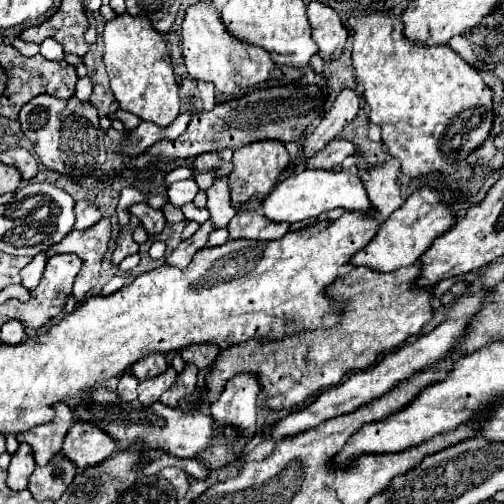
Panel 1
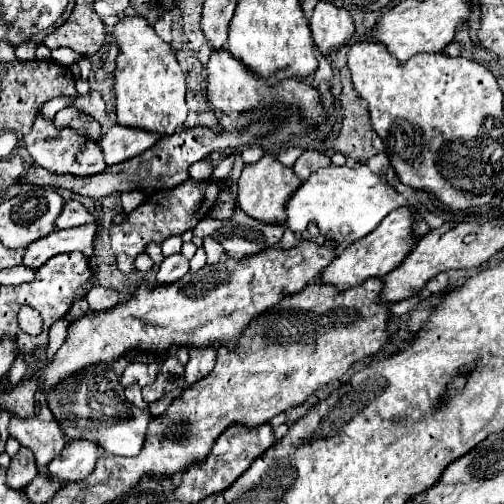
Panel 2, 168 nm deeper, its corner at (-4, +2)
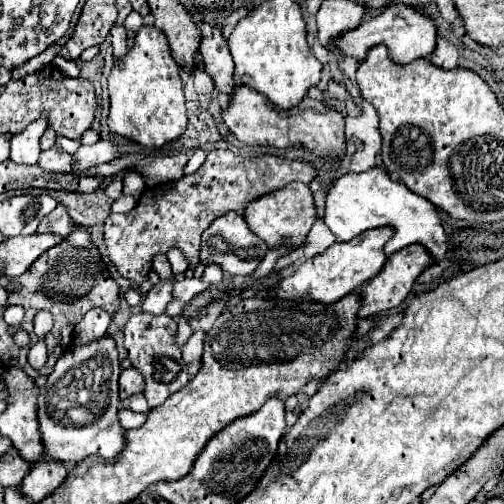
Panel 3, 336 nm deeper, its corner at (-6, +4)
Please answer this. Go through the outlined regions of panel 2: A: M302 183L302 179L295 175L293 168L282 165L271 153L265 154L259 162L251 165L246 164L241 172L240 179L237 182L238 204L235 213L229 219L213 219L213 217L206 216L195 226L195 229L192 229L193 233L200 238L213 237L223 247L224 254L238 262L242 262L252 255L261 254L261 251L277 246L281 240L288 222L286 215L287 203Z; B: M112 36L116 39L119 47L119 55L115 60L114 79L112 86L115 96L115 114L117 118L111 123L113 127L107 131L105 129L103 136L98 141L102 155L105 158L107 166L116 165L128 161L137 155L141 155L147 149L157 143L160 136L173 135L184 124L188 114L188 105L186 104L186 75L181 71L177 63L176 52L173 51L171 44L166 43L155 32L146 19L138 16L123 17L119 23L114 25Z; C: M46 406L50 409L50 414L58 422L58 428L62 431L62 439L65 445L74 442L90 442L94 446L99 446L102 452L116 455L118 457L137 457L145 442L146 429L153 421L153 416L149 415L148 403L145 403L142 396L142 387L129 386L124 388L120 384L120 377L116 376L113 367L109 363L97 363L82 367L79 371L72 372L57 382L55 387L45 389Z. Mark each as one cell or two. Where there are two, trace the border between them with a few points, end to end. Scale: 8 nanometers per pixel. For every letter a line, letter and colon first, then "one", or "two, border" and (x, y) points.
A: two, border (237, 207), (240, 207), (257, 220), (269, 224), (285, 224)
B: two, border (114, 122), (137, 129), (148, 130), (151, 133), (160, 135)
C: two, border (124, 388), (124, 396), (133, 405), (147, 409)

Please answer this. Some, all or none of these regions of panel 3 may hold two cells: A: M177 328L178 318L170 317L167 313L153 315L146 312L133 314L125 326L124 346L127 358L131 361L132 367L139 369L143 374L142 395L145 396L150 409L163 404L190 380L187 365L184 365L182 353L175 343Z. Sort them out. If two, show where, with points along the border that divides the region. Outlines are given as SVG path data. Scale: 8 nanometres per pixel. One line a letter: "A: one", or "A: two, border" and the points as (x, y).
A: one

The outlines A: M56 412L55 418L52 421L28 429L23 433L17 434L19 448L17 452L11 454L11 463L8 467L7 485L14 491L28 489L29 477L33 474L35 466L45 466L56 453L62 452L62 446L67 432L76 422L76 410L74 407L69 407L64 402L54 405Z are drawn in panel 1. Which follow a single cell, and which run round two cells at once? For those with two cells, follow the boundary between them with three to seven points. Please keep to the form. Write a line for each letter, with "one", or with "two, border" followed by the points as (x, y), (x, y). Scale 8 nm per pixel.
A: two, border (19, 444), (25, 442), (29, 446), (34, 462), (37, 465)

